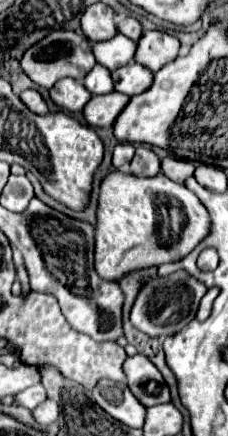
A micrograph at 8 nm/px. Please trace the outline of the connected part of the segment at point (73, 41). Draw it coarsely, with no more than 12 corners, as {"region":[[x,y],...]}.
{"region":[[53,31],[21,59],[39,87],[95,67],[89,41],[75,31]]}

